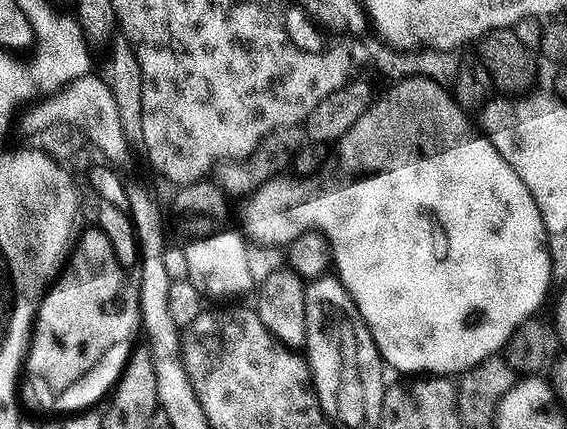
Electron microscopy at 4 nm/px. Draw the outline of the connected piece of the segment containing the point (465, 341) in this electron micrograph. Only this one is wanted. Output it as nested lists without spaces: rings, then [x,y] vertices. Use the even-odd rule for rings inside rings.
[[[412,76],[409,79],[398,79],[386,89],[385,93],[379,98],[374,98],[370,107],[365,113],[351,126],[340,139],[335,143],[337,152],[333,155],[333,160],[326,162],[321,170],[316,172],[312,177],[285,179],[286,177],[278,177],[276,179],[268,179],[257,191],[252,193],[244,200],[245,203],[241,207],[241,224],[240,230],[243,232],[246,240],[250,244],[262,243],[265,247],[281,247],[293,242],[295,237],[299,237],[305,231],[318,231],[319,234],[325,236],[325,240],[329,243],[329,253],[331,256],[332,266],[335,268],[335,274],[341,280],[341,284],[347,289],[347,293],[351,293],[351,297],[355,301],[355,305],[359,309],[359,313],[363,317],[363,321],[367,325],[367,329],[371,333],[371,337],[375,341],[377,351],[381,354],[382,360],[390,368],[394,367],[397,371],[406,371],[404,374],[409,377],[457,377],[462,373],[471,370],[475,365],[479,365],[483,361],[494,358],[498,353],[504,352],[505,346],[509,343],[509,338],[515,333],[515,329],[519,329],[521,323],[534,318],[538,314],[537,310],[545,303],[545,283],[547,285],[547,272],[550,270],[549,253],[547,245],[547,232],[543,225],[543,217],[539,213],[539,205],[535,205],[535,197],[531,197],[531,193],[527,193],[527,185],[523,185],[519,173],[515,173],[515,169],[511,169],[511,165],[507,165],[507,161],[503,161],[503,157],[499,153],[499,149],[495,149],[495,145],[491,145],[491,141],[487,138],[484,131],[476,122],[469,120],[470,112],[462,107],[456,99],[453,98],[452,90],[444,83],[436,83],[423,76]]]

